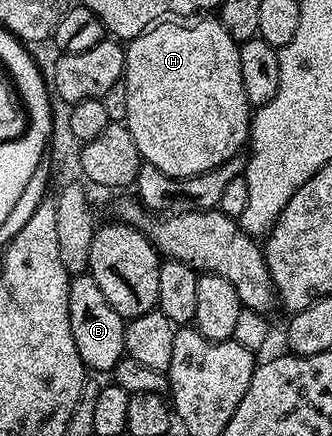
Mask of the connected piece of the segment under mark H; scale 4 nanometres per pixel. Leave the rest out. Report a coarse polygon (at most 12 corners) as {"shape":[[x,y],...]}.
{"shape":[[216,17],[124,52],[126,126],[173,179],[250,139],[239,46]]}

